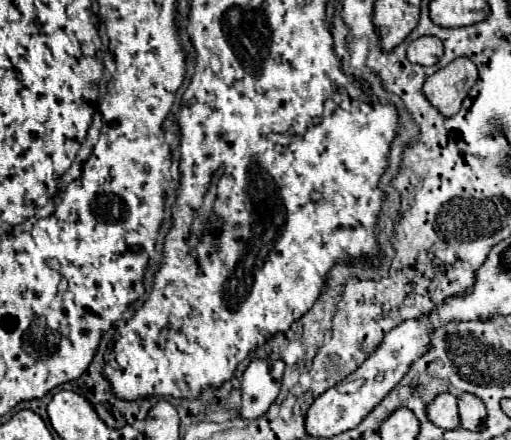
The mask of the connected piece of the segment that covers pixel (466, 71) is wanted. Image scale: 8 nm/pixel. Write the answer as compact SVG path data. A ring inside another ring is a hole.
M455 58L451 64L427 78L423 92L443 116L455 116L475 80L477 66L469 58Z

